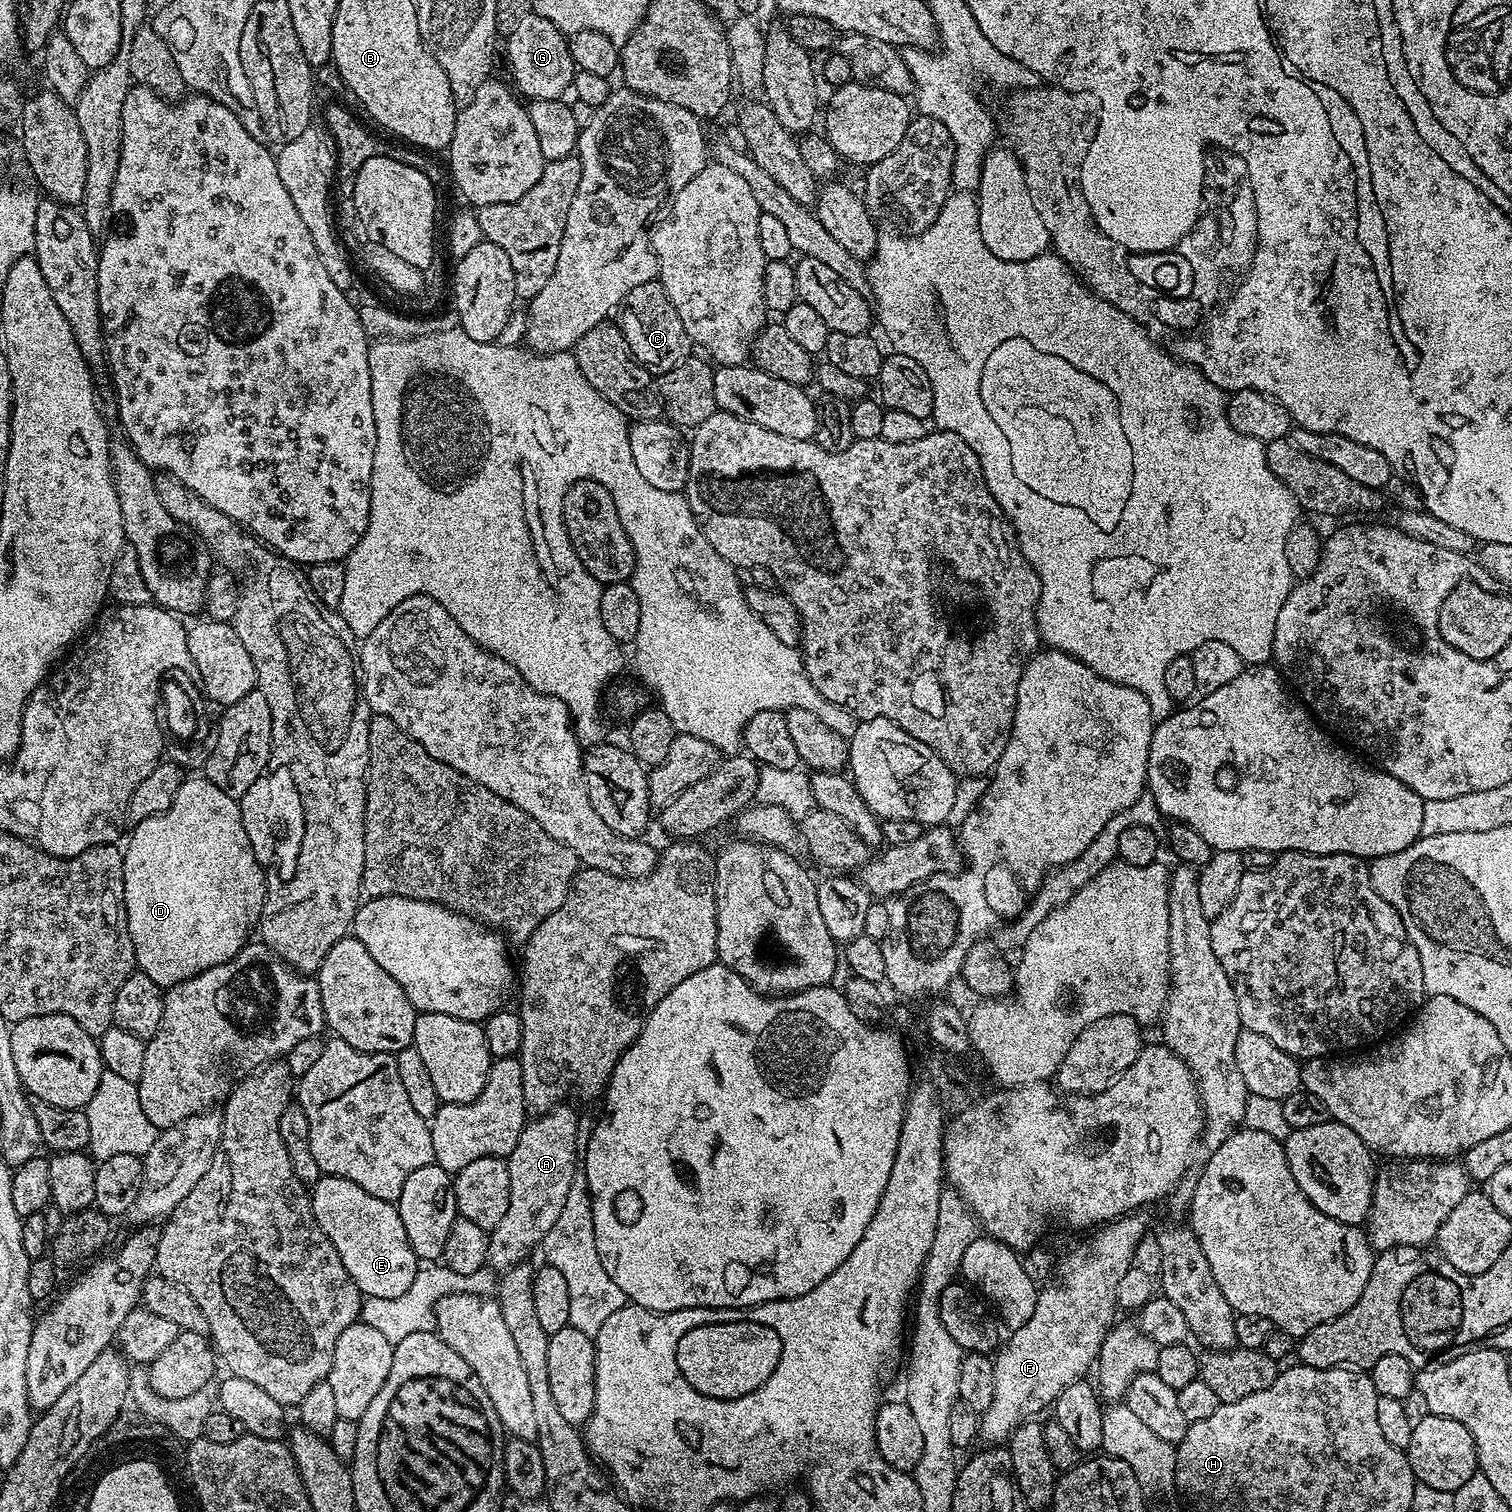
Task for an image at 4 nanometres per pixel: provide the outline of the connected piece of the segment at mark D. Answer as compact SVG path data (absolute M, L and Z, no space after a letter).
M185 778L170 810L166 810L160 816L151 816L142 823L135 825L131 830L132 837L128 840L128 848L123 849L124 854L124 901L126 902L126 914L128 915L128 929L130 938L134 942L136 951L136 966L139 971L148 975L161 990L172 988L178 982L188 980L199 972L205 972L208 968L218 966L234 954L238 954L244 949L244 945L249 943L251 934L259 925L260 917L264 915L266 899L264 900L264 876L266 869L258 862L254 850L250 846L250 838L246 838L246 826L242 826L242 814L240 813L239 799L227 796L214 782L206 778L192 780Z

